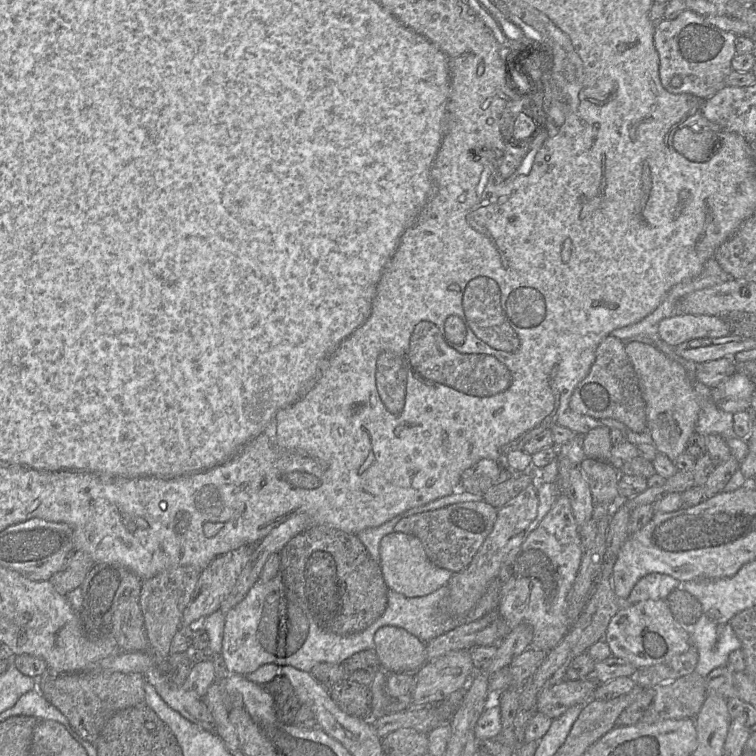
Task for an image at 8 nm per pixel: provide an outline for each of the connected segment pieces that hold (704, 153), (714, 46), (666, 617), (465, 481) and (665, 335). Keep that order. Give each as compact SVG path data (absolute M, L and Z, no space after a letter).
M685 126L676 130L673 137L674 148L691 161L706 161L713 152L712 132L696 132Z
M685 10L673 20L662 20L654 29L654 46L659 55L659 76L663 87L670 93L689 93L707 99L726 86L726 78L732 72L732 60L736 55L737 36L708 23L691 10Z
M666 599L644 600L617 611L607 627L605 641L615 657L624 659L636 668L642 669L669 663L674 657L685 653L691 646L691 635L673 617Z
M481 459L463 473L461 486L470 494L483 495L490 487L510 477L507 469L494 460Z
M676 314L659 323L660 338L671 346L677 346L695 338L719 338L728 336L727 325L718 316Z

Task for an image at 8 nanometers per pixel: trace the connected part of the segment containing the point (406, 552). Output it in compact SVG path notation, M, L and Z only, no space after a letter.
M392 532L380 543L379 562L384 580L390 591L406 597L423 597L446 585L452 572L434 565L426 555L420 540L411 534Z

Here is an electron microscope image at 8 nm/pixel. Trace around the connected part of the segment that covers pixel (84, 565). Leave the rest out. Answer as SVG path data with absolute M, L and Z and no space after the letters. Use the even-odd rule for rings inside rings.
M74 551L66 565L51 579L56 591L63 596L79 588L90 570L95 566L93 559L85 552Z

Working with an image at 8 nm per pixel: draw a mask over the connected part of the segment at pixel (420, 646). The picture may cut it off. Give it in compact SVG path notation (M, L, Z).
M382 626L374 634L374 650L383 669L414 673L426 662L426 643L396 626Z

